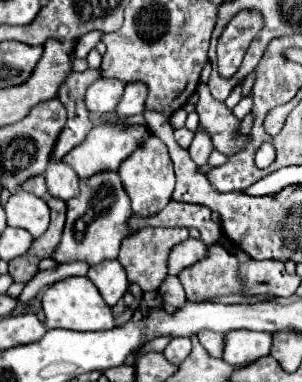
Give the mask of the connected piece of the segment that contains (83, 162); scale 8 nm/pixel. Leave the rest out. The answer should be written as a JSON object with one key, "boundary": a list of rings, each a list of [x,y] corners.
{"boundary":[[[99,124],[95,126],[87,138],[77,146],[73,148],[71,152],[67,152],[61,162],[69,164],[77,174],[79,178],[89,178],[97,172],[103,172],[103,170],[117,170],[119,164],[129,156],[133,154],[141,142],[149,136],[147,128],[141,126],[141,124],[127,124],[127,126],[117,126],[117,124]]]}

